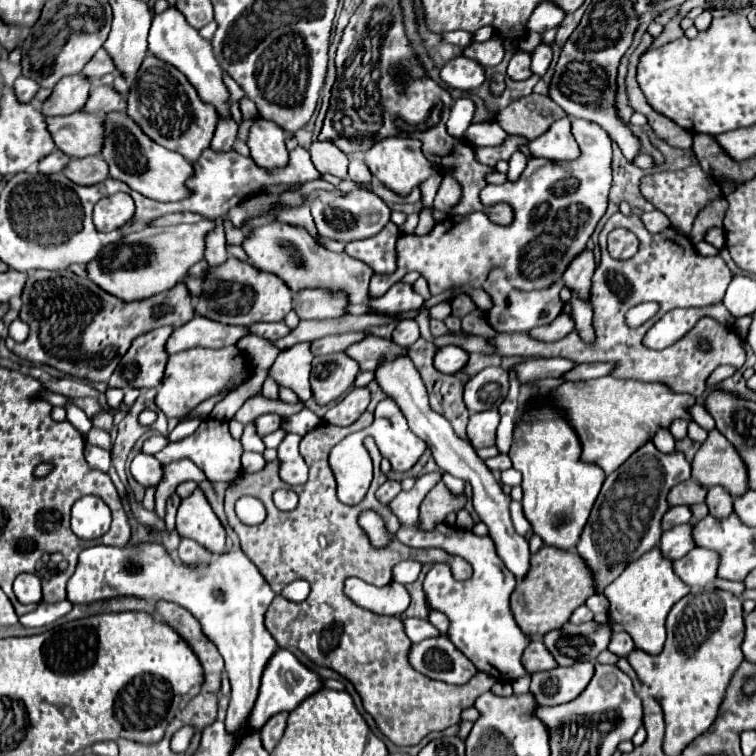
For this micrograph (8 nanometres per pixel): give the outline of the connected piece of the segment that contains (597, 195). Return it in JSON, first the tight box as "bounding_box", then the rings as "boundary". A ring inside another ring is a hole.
{"bounding_box":[370,119,612,298],"boundary":[[[573,119],[571,132],[579,145],[580,156],[572,162],[554,162],[546,158],[529,157],[525,170],[516,182],[506,184],[488,184],[480,192],[480,202],[486,206],[508,202],[514,208],[514,222],[510,226],[494,226],[488,222],[484,212],[472,212],[468,216],[448,216],[446,220],[438,222],[434,230],[426,236],[402,234],[396,242],[396,272],[394,274],[374,274],[370,280],[370,296],[380,298],[386,290],[402,280],[402,276],[410,270],[418,270],[430,284],[432,294],[440,294],[452,288],[468,290],[468,288],[482,288],[490,268],[500,266],[506,270],[508,280],[520,290],[536,290],[546,288],[552,282],[562,278],[562,272],[572,262],[578,252],[586,248],[588,238],[592,236],[596,224],[606,212],[608,206],[608,192],[612,184],[612,140],[608,134],[596,123],[584,119]]]}

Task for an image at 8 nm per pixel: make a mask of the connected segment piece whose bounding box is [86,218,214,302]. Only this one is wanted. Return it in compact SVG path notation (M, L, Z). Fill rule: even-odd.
M200 220L198 224L178 224L166 228L144 228L142 232L124 236L114 244L102 248L102 252L86 264L88 278L104 292L110 292L122 300L140 300L158 292L170 290L178 280L184 280L190 266L204 258L206 232L214 228L214 220Z

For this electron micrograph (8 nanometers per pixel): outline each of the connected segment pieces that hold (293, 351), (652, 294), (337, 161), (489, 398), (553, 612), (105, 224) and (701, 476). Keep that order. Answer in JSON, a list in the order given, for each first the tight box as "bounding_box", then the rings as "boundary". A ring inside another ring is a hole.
[{"bounding_box":[270,342,314,402],"boundary":[[[300,342],[294,344],[288,350],[282,350],[276,358],[276,362],[270,368],[270,376],[274,376],[274,380],[280,386],[290,388],[292,392],[296,392],[296,396],[306,402],[312,398],[312,390],[310,390],[310,362],[312,362],[314,354],[310,352],[310,342]]]},{"bounding_box":[488,212,746,398],"boundary":[[[616,212],[606,222],[600,234],[600,248],[602,248],[602,260],[594,272],[592,296],[590,296],[590,302],[594,308],[594,320],[592,320],[594,332],[596,332],[594,344],[586,344],[578,336],[578,332],[570,332],[566,338],[558,342],[538,342],[538,340],[532,340],[532,336],[528,334],[498,334],[488,340],[496,356],[520,356],[520,358],[562,356],[580,364],[582,362],[618,362],[618,368],[612,374],[616,378],[664,382],[674,392],[688,392],[688,394],[694,394],[696,398],[700,398],[706,392],[706,380],[718,366],[732,364],[736,368],[742,368],[746,360],[746,352],[744,352],[742,338],[738,336],[738,330],[734,326],[720,324],[712,318],[700,318],[696,326],[683,339],[664,350],[650,350],[642,344],[646,330],[654,322],[658,322],[668,310],[714,304],[724,298],[726,286],[732,280],[732,272],[728,270],[728,266],[720,256],[712,256],[712,258],[700,256],[694,244],[674,228],[666,228],[660,234],[646,232],[638,214],[632,214],[628,218],[622,212]],[[614,228],[628,228],[638,236],[640,248],[632,258],[614,260],[608,254],[606,238],[608,238],[608,232],[612,232]],[[648,300],[658,302],[660,310],[642,326],[630,328],[626,324],[626,312]],[[698,340],[710,340],[712,350],[702,352],[698,348]]]},{"bounding_box":[310,142,348,178],"boundary":[[[312,142],[310,156],[318,172],[348,178],[348,156],[332,142]]]},{"bounding_box":[464,368,508,412],"boundary":[[[484,368],[466,382],[464,402],[470,412],[498,408],[506,400],[508,372],[502,368]]]},{"bounding_box":[512,546,596,636],"boundary":[[[542,546],[530,560],[528,576],[516,584],[512,592],[512,612],[520,628],[528,636],[544,636],[550,630],[562,628],[574,608],[582,606],[592,594],[596,594],[594,576],[588,564],[572,550],[560,550],[554,546]]]},{"bounding_box":[94,194,134,232],"boundary":[[[114,194],[102,198],[94,208],[94,224],[100,232],[122,228],[134,216],[134,200],[128,194]]]},{"bounding_box":[692,430,748,496],"boundary":[[[712,430],[696,452],[692,462],[692,478],[706,488],[720,484],[732,496],[740,496],[748,490],[746,464],[742,464],[736,448],[718,430]]]}]

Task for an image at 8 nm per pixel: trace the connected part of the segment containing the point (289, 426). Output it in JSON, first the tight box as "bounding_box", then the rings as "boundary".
{"bounding_box":[282,408,322,436],"boundary":[[[302,408],[298,414],[282,418],[282,430],[286,432],[294,432],[300,436],[306,436],[308,432],[312,432],[322,420],[308,408]]]}

